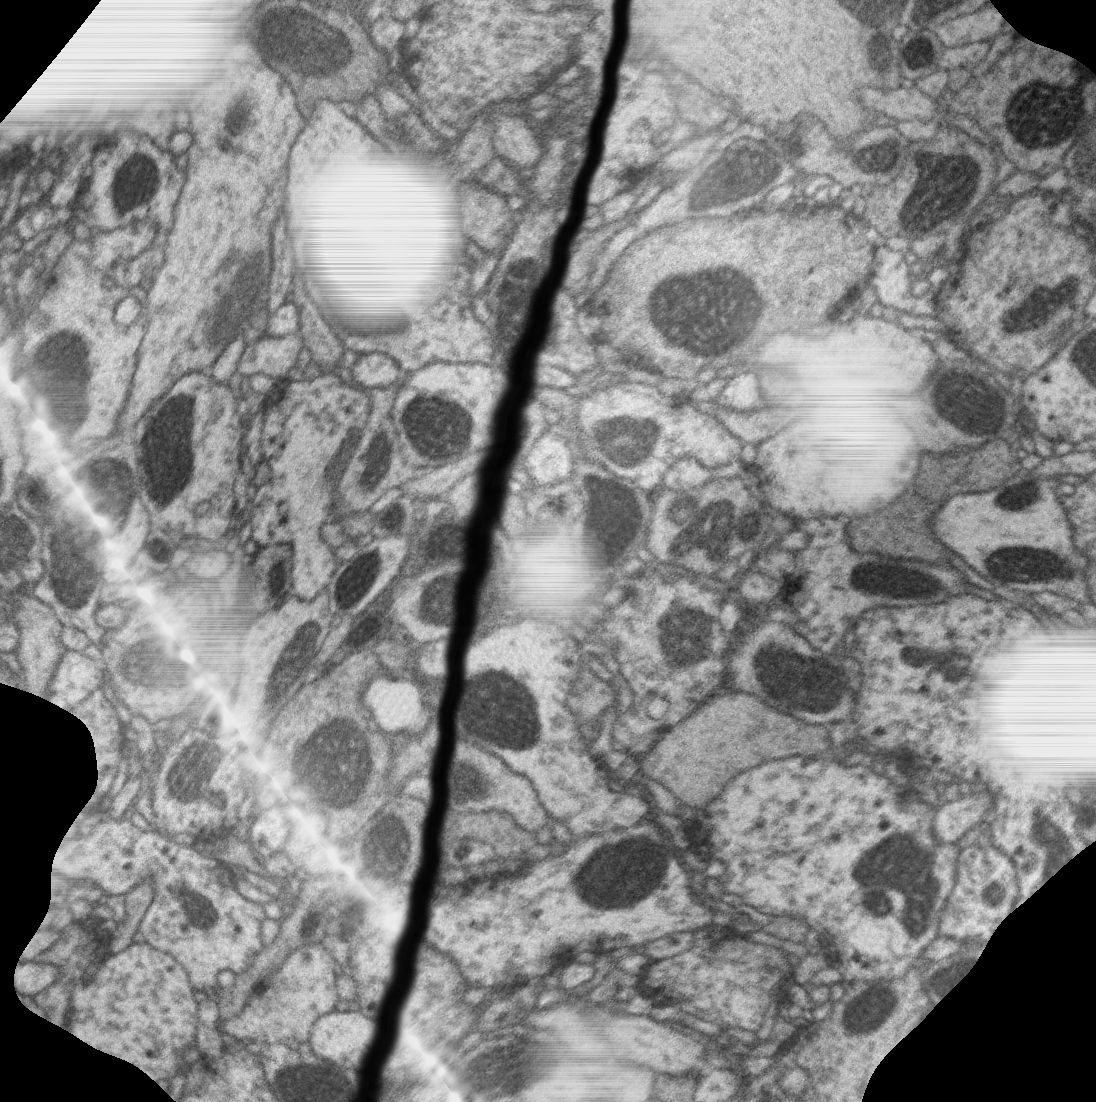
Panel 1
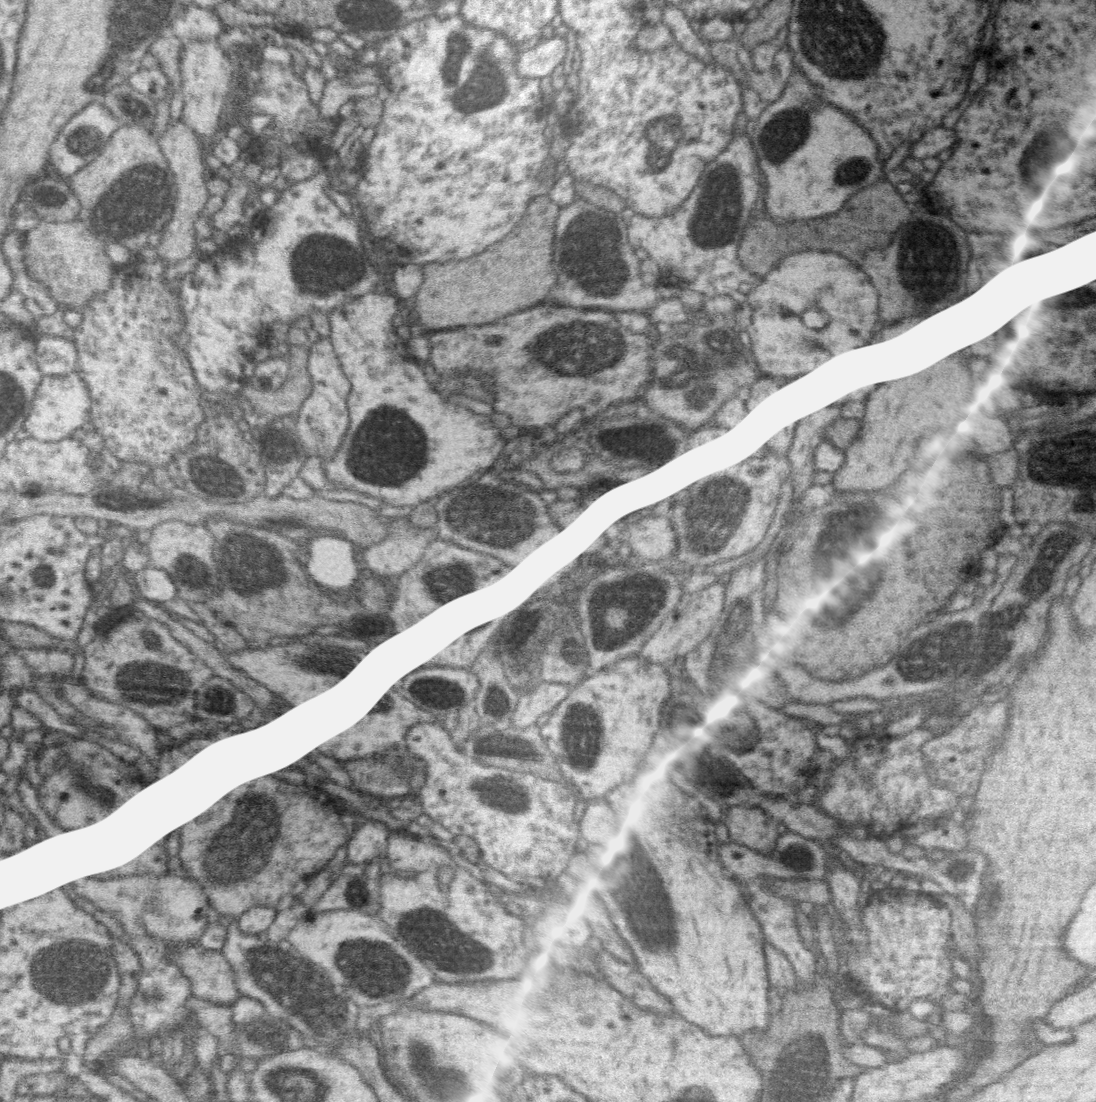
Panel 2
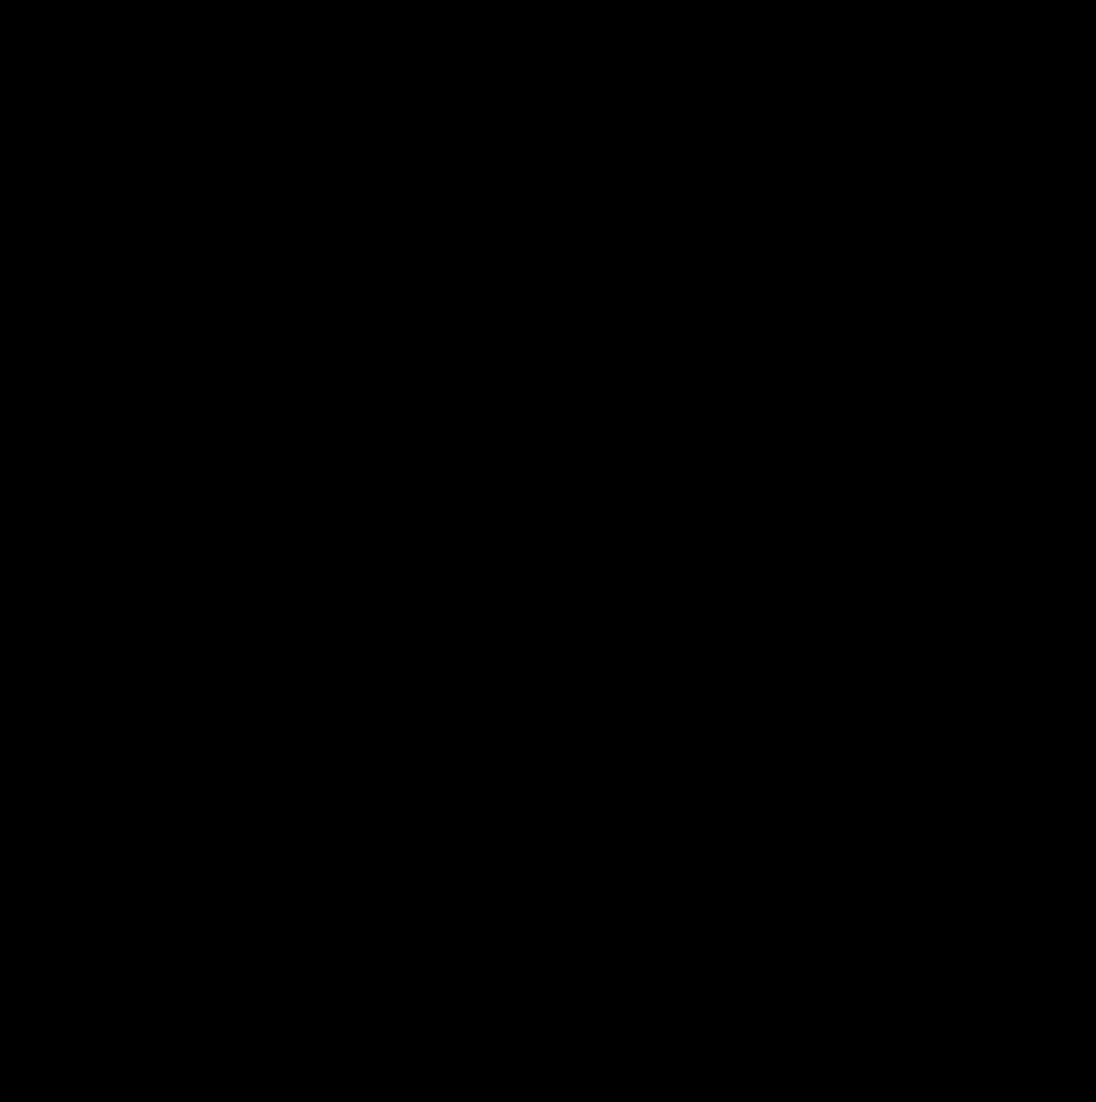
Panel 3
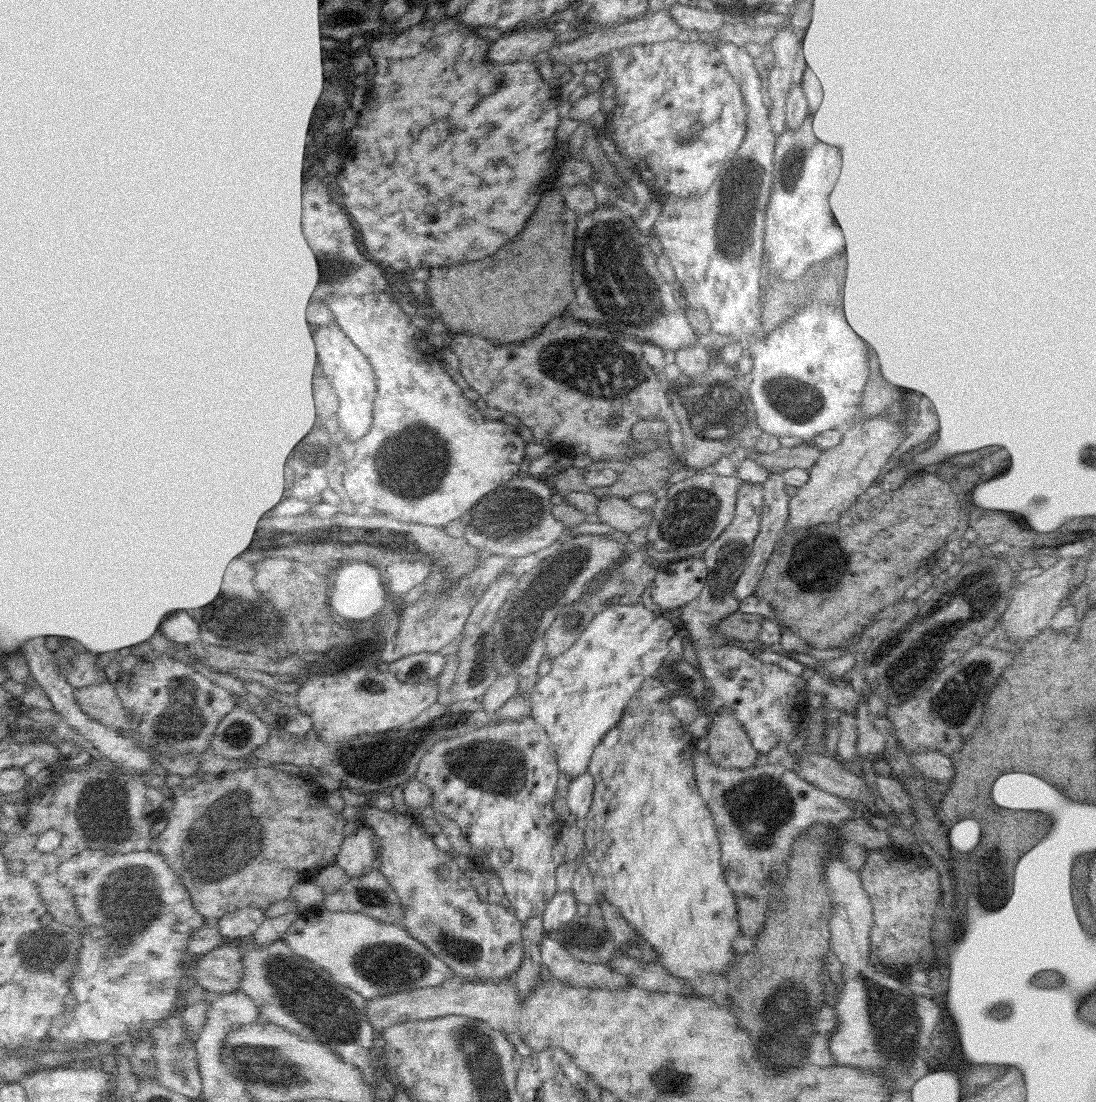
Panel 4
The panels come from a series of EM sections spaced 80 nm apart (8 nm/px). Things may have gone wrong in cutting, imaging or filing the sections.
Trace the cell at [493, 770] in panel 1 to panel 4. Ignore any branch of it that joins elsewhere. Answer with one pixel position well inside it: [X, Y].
[347, 371]

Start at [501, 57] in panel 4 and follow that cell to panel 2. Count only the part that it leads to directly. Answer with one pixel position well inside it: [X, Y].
[541, 61]

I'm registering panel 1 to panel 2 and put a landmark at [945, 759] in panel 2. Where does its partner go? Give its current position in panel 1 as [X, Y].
[669, 110]

